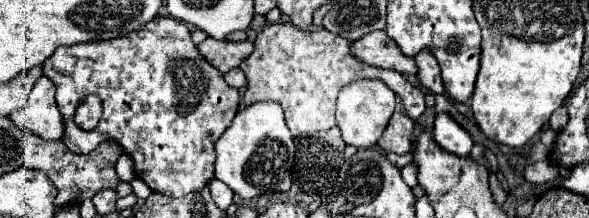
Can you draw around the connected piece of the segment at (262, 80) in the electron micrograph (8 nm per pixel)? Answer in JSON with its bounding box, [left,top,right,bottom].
[239,24,425,136]

